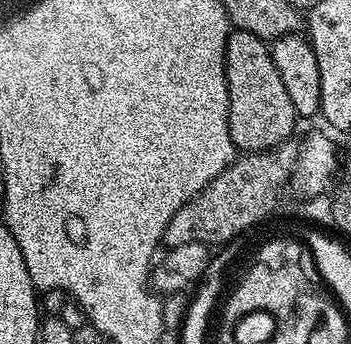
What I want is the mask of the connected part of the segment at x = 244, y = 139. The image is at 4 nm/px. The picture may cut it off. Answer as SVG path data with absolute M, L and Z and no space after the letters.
M230 30L225 50L225 76L229 90L229 132L238 152L270 151L294 138L299 116L279 77L279 69L275 69L273 52L266 40L255 33Z

